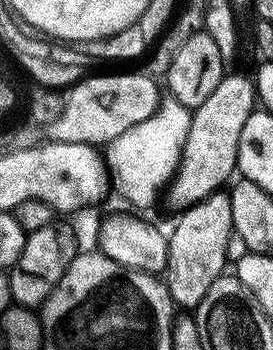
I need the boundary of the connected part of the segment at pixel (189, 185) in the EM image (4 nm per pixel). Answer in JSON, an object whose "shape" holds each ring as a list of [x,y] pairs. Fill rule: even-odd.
{"shape":[[[229,72],[218,83],[218,87],[214,87],[214,95],[210,95],[206,103],[192,110],[192,123],[174,183],[187,206],[206,200],[209,195],[223,190],[233,180],[238,169],[238,139],[242,135],[242,127],[246,127],[246,119],[250,119],[257,105],[253,78]]]}

